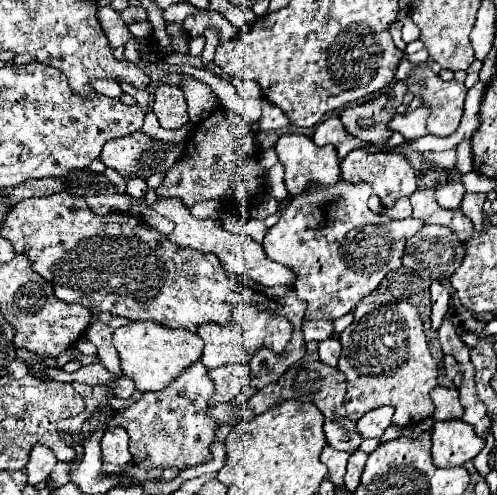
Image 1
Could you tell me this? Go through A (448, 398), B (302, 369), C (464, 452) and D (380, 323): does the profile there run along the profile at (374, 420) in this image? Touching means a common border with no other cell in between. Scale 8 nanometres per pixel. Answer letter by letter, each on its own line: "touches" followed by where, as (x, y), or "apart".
A: apart
B: touches (357, 431)
C: apart
D: touches (380, 407)

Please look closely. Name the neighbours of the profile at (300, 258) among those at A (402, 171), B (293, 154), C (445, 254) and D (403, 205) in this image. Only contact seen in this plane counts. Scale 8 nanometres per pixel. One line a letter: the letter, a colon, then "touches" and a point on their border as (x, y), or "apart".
A: touches (358, 183)
B: touches (316, 185)
C: touches (405, 243)
D: touches (396, 219)

